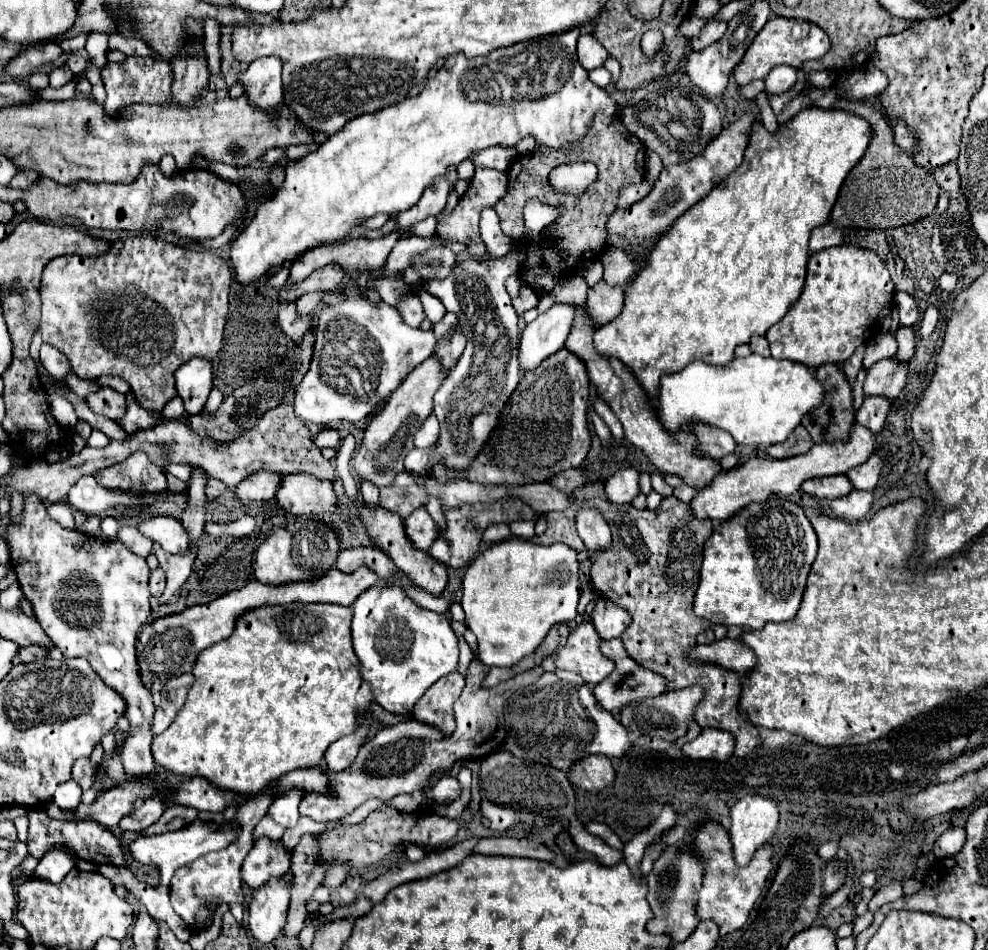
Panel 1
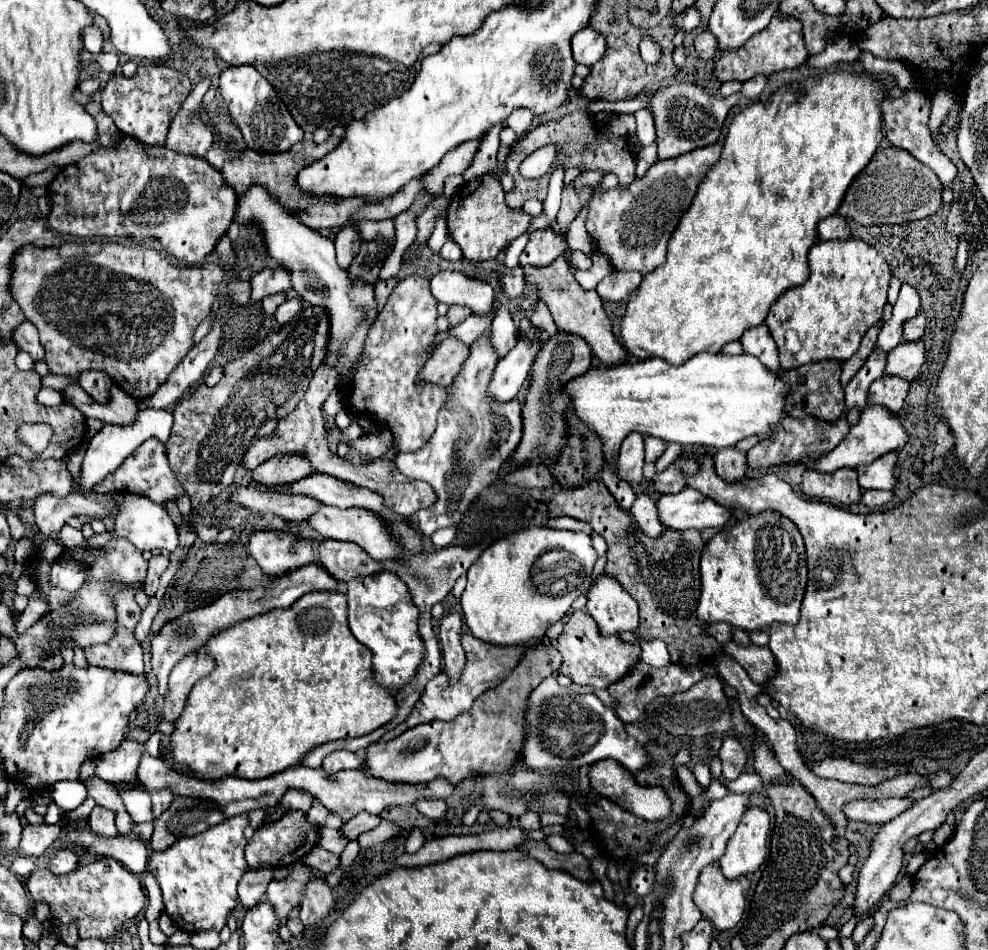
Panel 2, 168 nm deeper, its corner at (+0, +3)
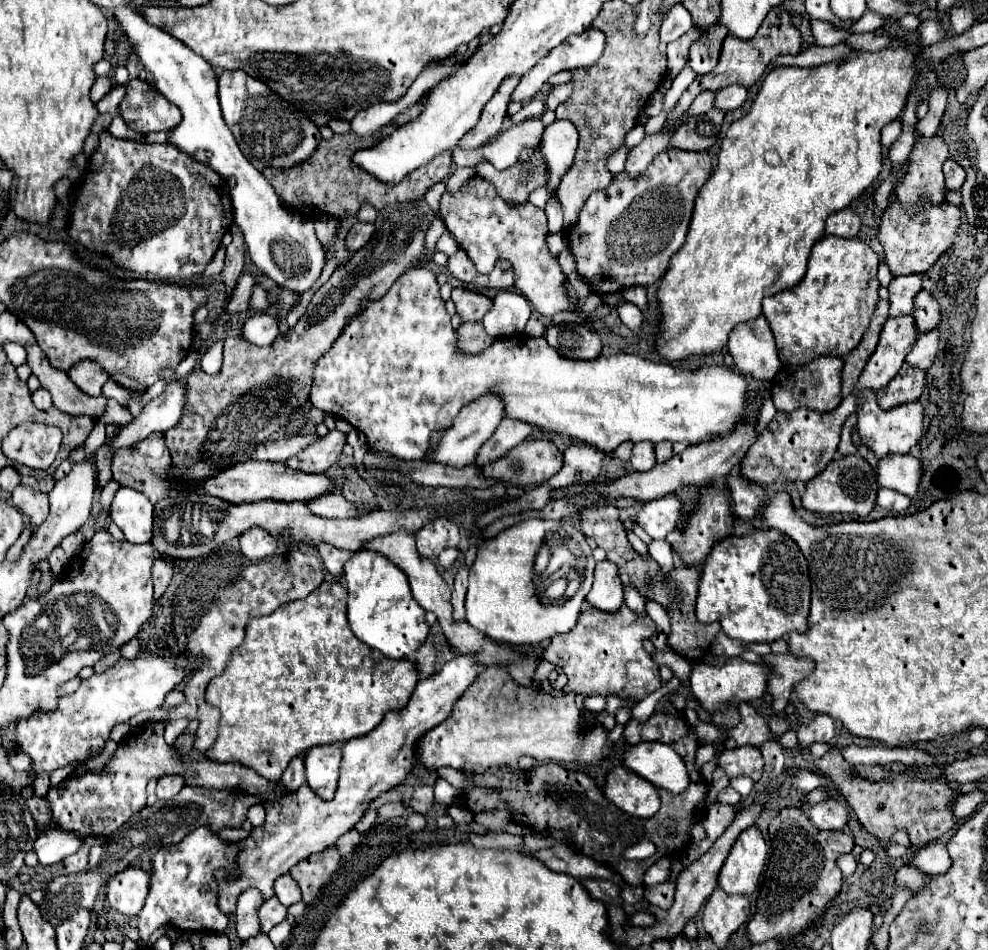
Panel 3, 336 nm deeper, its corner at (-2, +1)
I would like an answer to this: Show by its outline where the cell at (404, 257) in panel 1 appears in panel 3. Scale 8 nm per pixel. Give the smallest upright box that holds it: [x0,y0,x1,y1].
[446,169,474,193]

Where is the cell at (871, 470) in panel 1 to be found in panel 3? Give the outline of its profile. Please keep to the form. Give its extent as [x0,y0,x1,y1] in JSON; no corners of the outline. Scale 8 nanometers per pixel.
[876,455,922,497]

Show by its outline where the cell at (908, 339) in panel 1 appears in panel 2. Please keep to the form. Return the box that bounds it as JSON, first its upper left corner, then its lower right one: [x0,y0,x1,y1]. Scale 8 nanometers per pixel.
[904,313,926,341]

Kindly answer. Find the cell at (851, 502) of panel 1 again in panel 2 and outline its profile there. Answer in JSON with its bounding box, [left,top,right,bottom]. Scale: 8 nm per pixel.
[862,491,894,507]

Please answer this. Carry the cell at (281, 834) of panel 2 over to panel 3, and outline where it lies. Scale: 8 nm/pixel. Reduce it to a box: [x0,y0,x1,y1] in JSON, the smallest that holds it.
[216,653,480,913]

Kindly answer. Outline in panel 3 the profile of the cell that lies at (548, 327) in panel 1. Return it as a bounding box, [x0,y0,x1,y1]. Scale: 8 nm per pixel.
[428,393,504,467]

